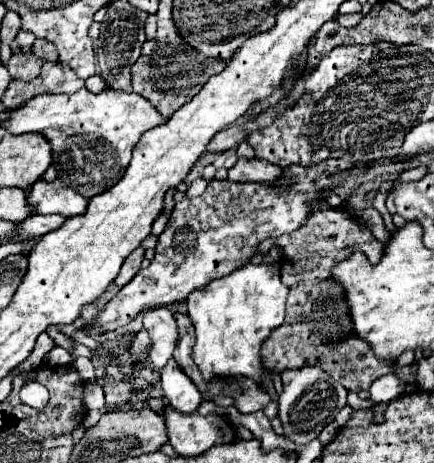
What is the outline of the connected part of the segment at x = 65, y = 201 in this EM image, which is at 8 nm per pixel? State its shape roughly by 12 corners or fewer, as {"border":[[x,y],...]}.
{"border":[[38,180],[28,194],[34,214],[70,218],[86,210],[82,198],[58,180]]}

